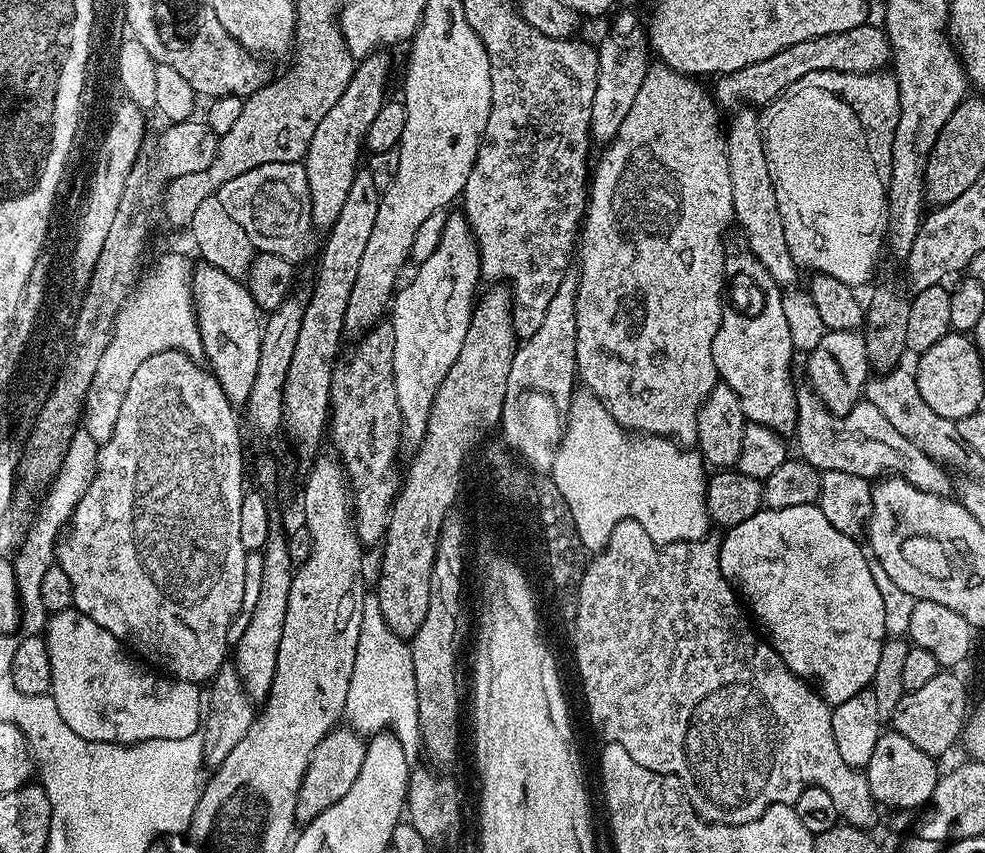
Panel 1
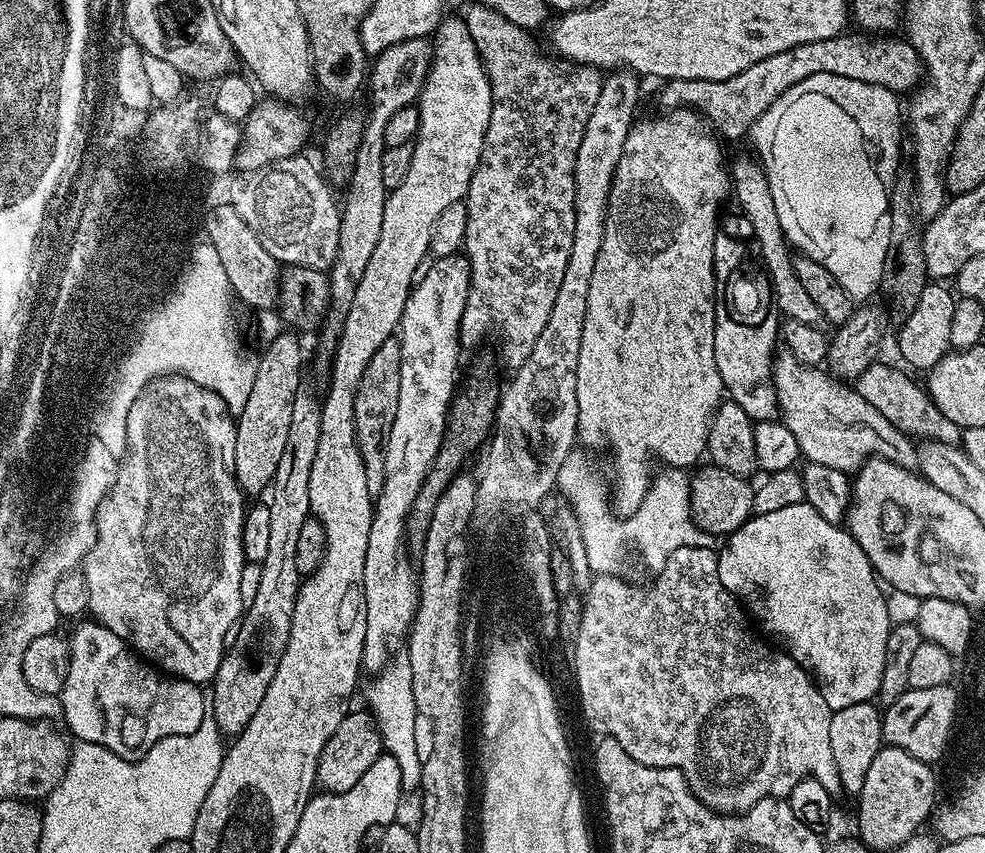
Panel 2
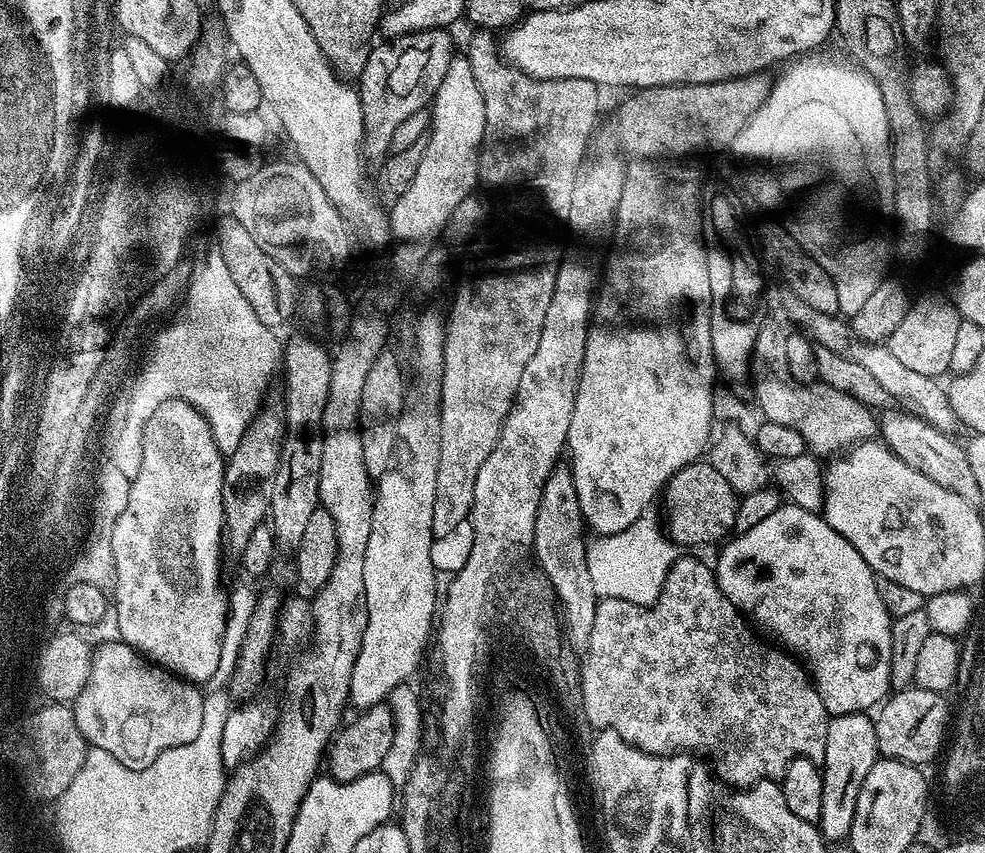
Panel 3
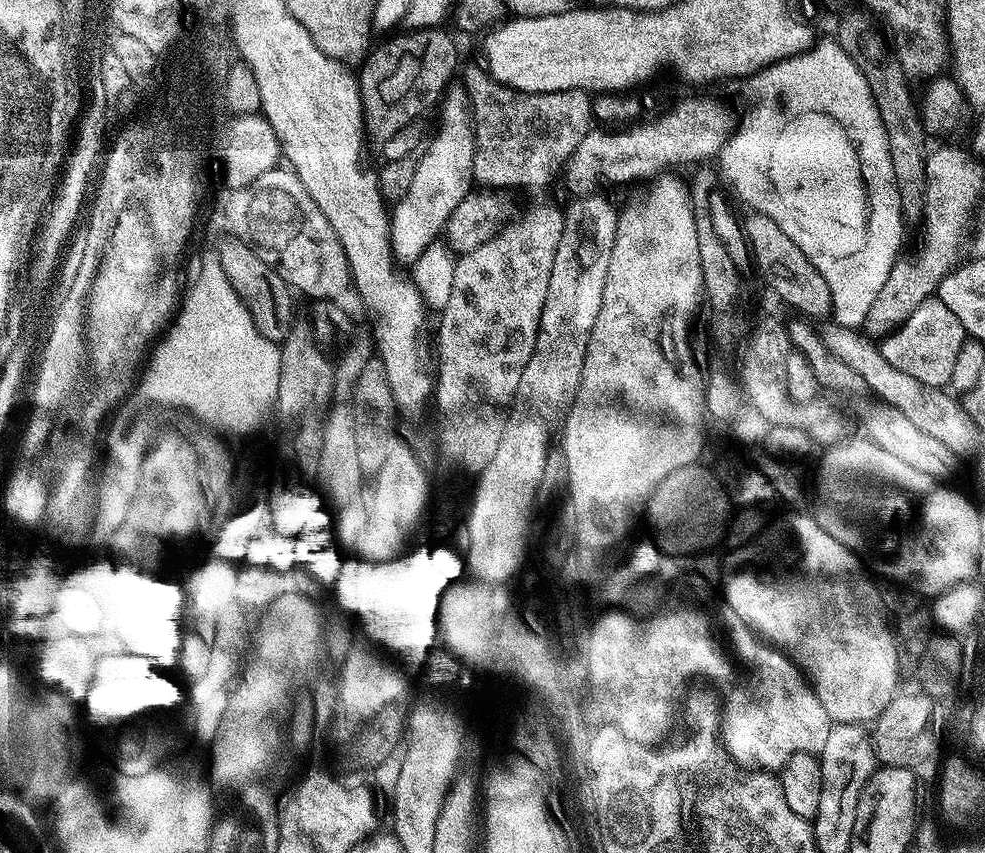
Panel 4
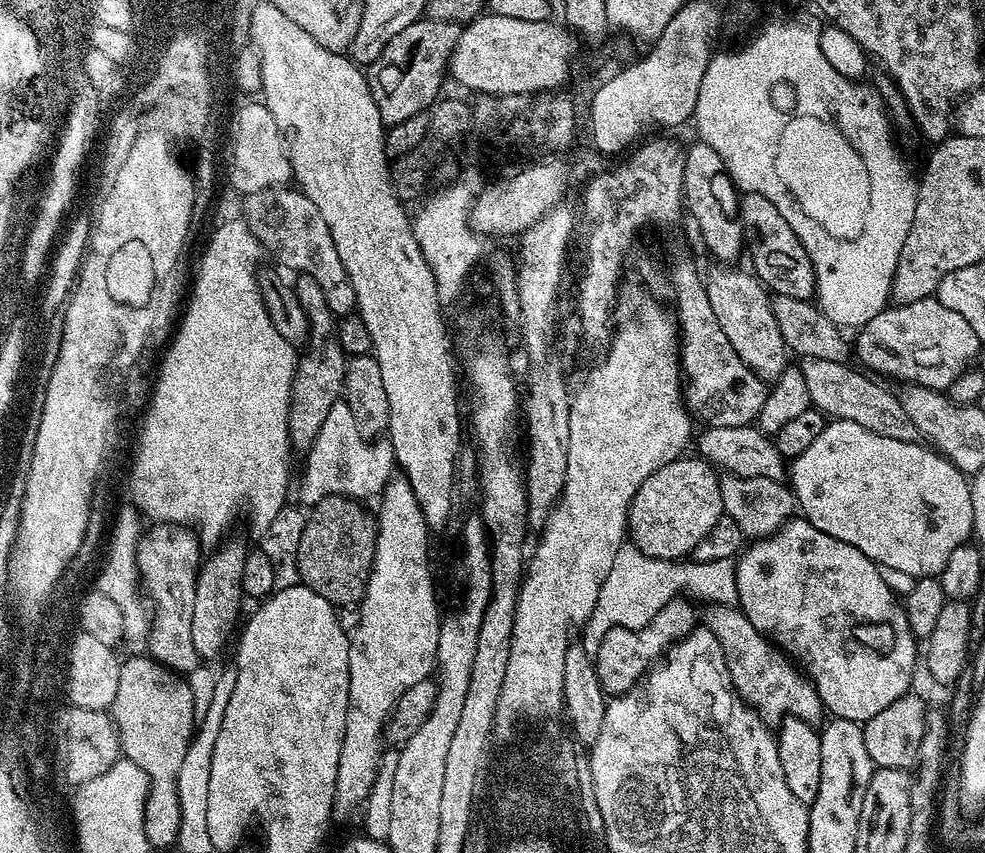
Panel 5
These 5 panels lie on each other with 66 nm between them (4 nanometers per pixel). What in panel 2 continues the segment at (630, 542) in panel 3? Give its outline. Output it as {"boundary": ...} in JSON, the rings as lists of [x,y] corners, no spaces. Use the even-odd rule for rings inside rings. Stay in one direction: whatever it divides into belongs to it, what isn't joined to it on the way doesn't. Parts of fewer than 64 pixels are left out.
{"boundary":[[[579,454],[566,458],[562,470],[556,479],[559,491],[564,491],[563,499],[571,506],[577,516],[578,526],[581,527],[582,542],[585,543],[586,558],[593,573],[610,574],[623,558],[624,544],[620,539],[624,532],[616,525],[617,517],[614,515],[613,505],[610,503],[610,488],[600,481],[600,476],[592,472],[588,460]],[[671,466],[663,469],[651,477],[648,493],[642,498],[640,509],[635,512],[635,519],[640,519],[640,533],[636,540],[644,551],[648,560],[664,562],[669,554],[678,550],[679,547],[698,547],[706,540],[705,533],[696,527],[692,518],[692,507],[690,506],[690,476],[683,468]]]}

